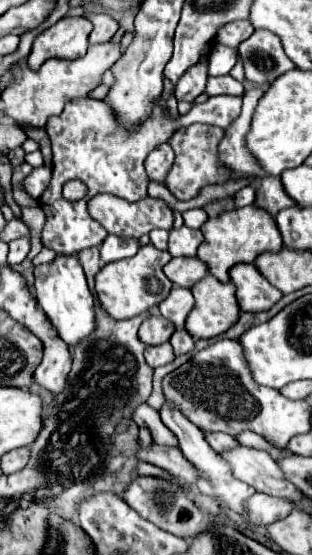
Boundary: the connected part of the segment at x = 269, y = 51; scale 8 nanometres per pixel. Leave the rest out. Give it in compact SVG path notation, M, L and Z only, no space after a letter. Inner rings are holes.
M256 29L246 41L242 41L238 53L244 61L246 79L254 85L272 83L296 67L286 57L278 37L274 37L274 33L266 33L264 29Z

